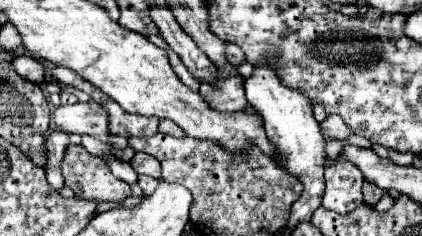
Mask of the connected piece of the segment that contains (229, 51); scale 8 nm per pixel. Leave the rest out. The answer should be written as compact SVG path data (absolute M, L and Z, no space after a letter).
M226 44L226 58L232 62L232 66L238 66L244 60L244 52L236 44Z

